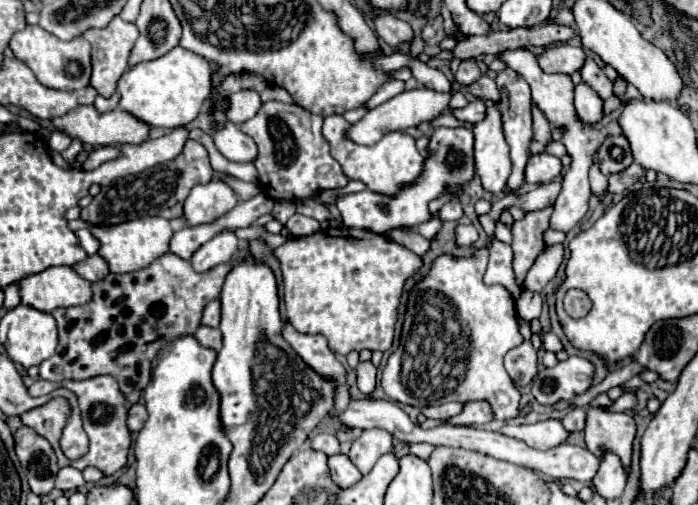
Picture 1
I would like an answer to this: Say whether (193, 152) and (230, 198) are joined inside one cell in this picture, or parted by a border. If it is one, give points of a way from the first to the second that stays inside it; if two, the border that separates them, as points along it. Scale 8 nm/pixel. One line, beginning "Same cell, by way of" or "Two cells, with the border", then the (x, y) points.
Two cells, with the border (183, 219), (184, 202), (186, 201), (188, 194), (190, 194), (190, 192), (192, 191), (192, 188), (200, 184), (209, 184), (214, 178), (216, 178)

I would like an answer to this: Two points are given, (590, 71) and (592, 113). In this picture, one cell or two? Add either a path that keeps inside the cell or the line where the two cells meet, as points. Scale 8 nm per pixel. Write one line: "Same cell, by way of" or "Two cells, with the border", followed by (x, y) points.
Two cells, with the border (582, 81), (592, 86), (592, 88), (594, 88), (594, 90), (596, 90), (596, 92), (598, 92), (598, 94), (605, 101)

